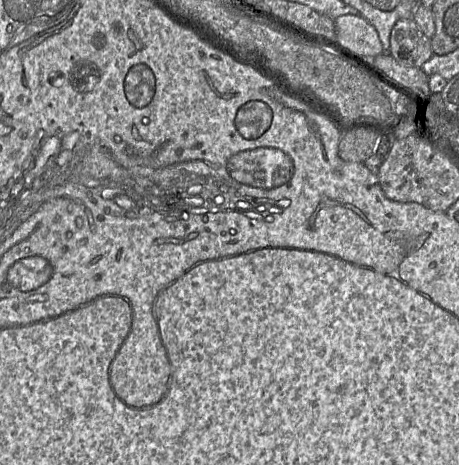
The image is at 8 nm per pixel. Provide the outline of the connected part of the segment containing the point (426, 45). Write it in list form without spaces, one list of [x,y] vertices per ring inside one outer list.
[[[398,19],[390,33],[389,54],[399,64],[420,68],[433,55],[430,39],[413,19]]]

